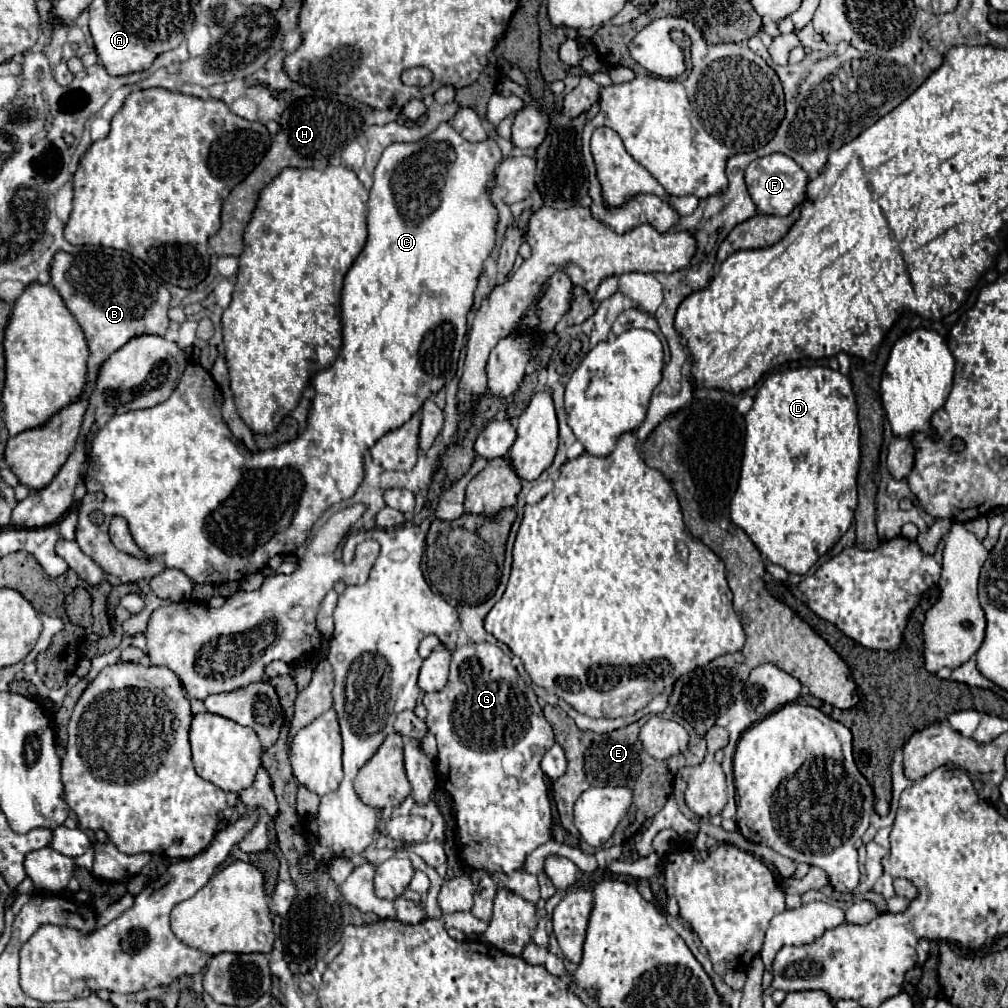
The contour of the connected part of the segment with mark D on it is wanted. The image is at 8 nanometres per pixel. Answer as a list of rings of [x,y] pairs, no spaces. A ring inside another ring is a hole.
[[[795,367],[795,369],[785,369],[771,373],[763,385],[759,387],[755,395],[755,403],[751,411],[745,415],[747,423],[747,435],[745,435],[745,453],[743,453],[743,465],[741,465],[741,477],[739,477],[739,487],[737,493],[731,501],[731,521],[739,525],[751,541],[757,545],[757,549],[763,553],[765,559],[769,559],[775,565],[781,565],[787,569],[787,573],[797,573],[805,575],[821,555],[825,555],[837,541],[839,537],[849,529],[853,521],[853,511],[857,507],[857,476],[860,467],[860,429],[857,425],[857,405],[855,405],[855,395],[849,383],[849,377],[831,369],[831,367]]]

